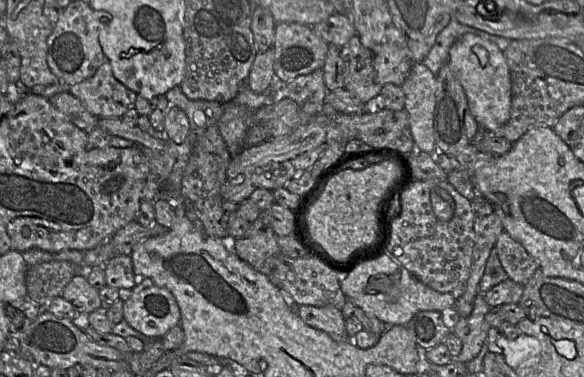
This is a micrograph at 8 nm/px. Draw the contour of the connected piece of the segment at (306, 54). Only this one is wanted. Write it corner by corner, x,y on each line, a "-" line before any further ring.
277,23
274,50
275,76
287,84
301,75
322,69
329,43
313,28
297,23

